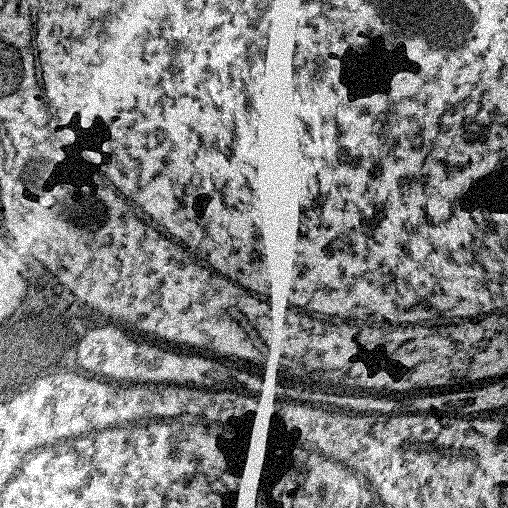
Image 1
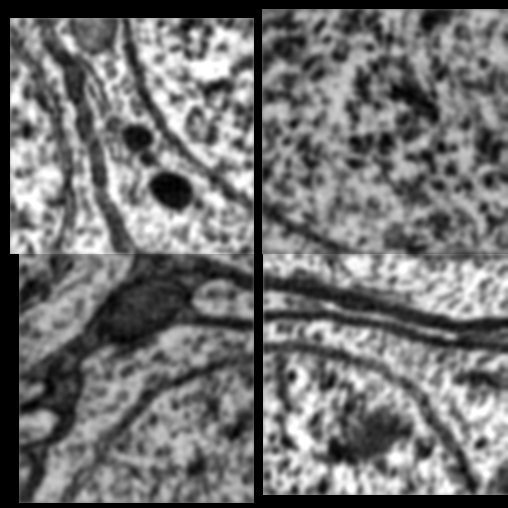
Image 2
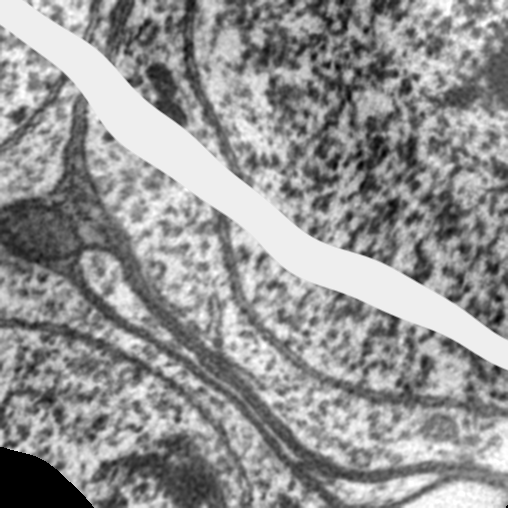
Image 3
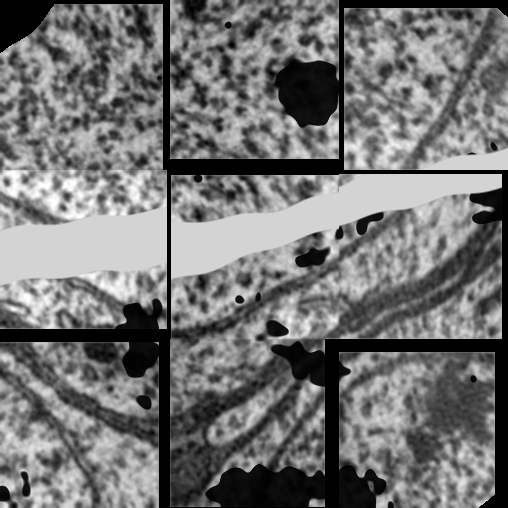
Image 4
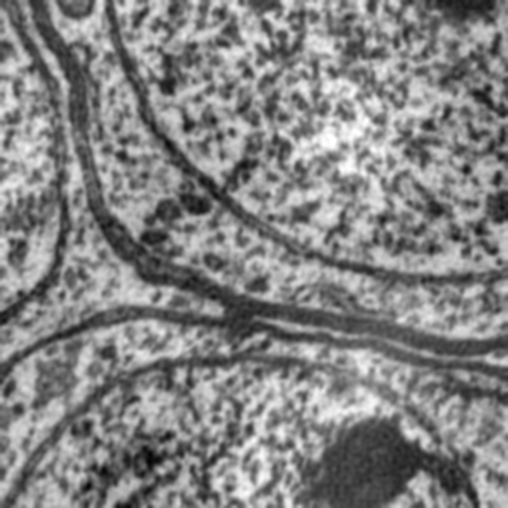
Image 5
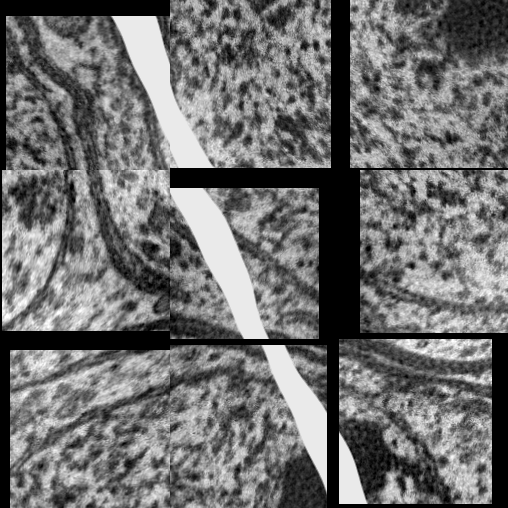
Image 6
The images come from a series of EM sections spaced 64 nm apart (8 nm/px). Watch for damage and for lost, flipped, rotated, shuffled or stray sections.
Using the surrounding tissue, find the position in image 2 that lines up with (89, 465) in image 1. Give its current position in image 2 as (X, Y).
(212, 403)

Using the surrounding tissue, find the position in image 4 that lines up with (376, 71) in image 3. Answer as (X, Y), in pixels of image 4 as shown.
(145, 91)

